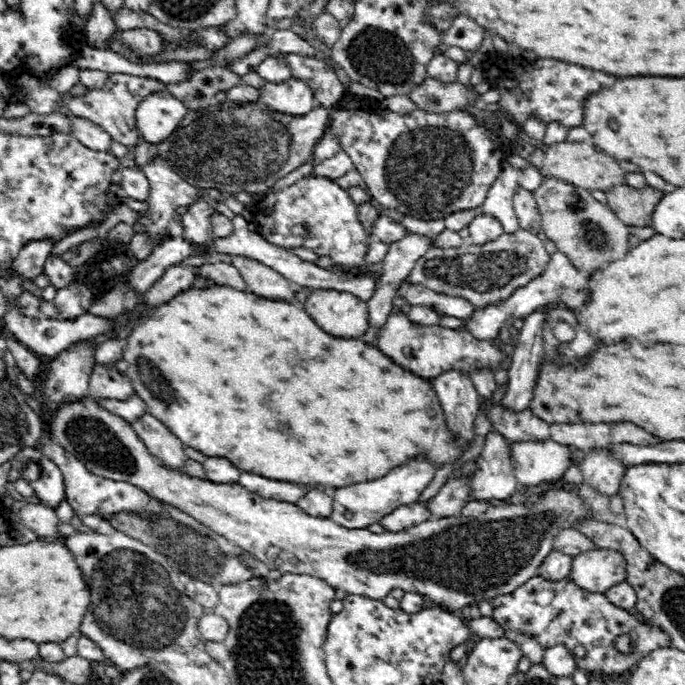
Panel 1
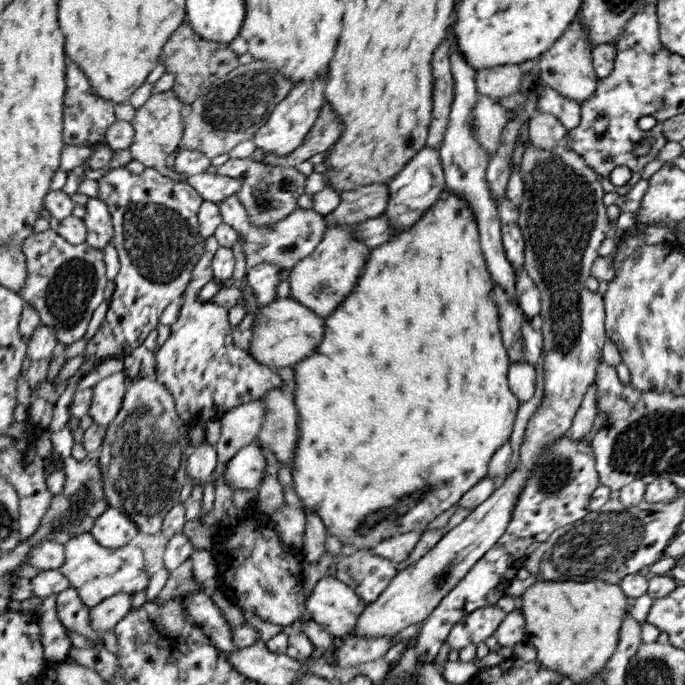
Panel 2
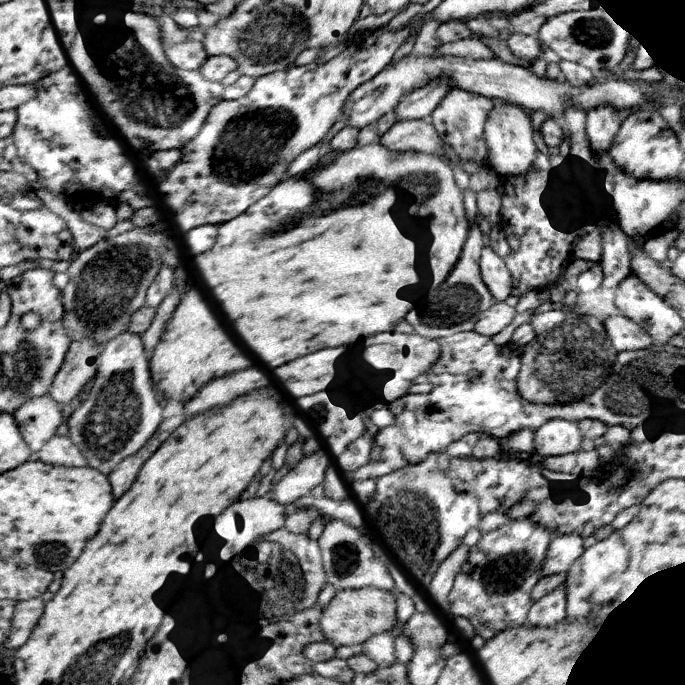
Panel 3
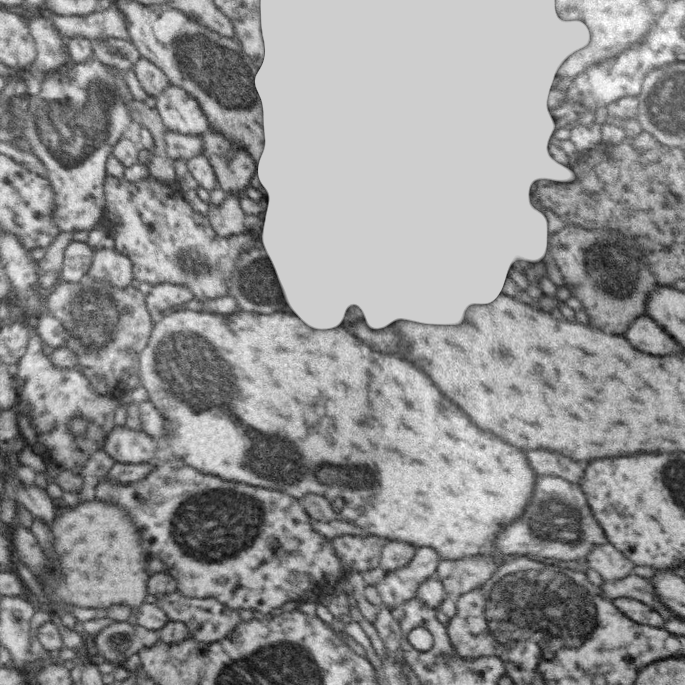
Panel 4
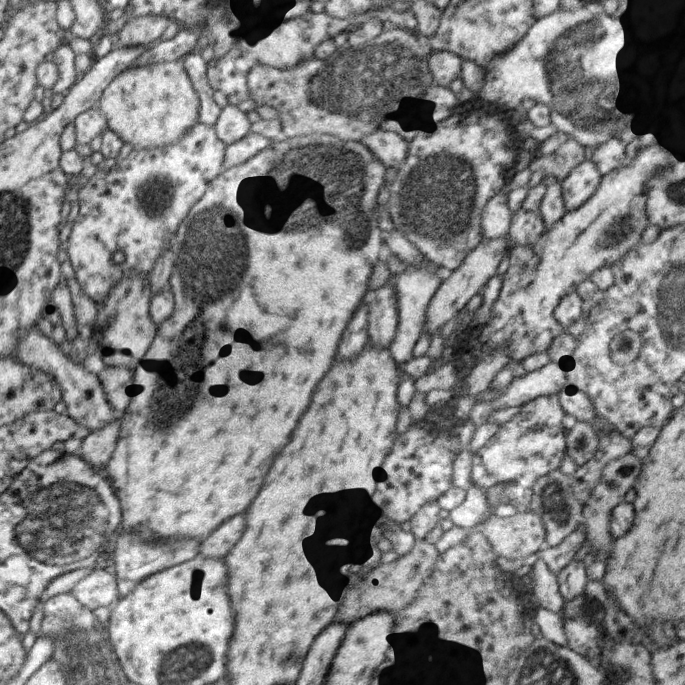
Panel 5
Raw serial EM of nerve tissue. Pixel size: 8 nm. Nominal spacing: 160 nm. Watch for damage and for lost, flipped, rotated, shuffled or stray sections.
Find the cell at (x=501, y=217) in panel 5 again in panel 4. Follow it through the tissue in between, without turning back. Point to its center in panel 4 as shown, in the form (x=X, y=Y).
(x=227, y=220)

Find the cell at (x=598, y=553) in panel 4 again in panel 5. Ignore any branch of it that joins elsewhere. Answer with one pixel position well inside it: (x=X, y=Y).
(x=96, y=589)

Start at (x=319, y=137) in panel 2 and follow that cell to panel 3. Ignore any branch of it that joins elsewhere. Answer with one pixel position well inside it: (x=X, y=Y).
(x=306, y=471)

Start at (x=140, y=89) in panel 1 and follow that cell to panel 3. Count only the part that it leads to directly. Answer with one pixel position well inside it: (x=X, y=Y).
(x=636, y=301)

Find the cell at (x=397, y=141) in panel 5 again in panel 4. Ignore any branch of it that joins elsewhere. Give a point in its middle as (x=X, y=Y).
(x=165, y=298)

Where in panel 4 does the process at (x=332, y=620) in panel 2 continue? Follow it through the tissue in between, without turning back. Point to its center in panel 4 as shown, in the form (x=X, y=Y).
(x=108, y=268)

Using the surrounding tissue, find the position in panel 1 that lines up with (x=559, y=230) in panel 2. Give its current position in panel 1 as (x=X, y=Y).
(x=449, y=560)

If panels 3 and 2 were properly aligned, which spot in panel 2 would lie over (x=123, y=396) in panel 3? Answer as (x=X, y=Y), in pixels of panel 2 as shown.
(x=493, y=152)

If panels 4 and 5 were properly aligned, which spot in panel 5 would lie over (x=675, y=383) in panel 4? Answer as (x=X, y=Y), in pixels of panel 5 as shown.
(x=287, y=664)

